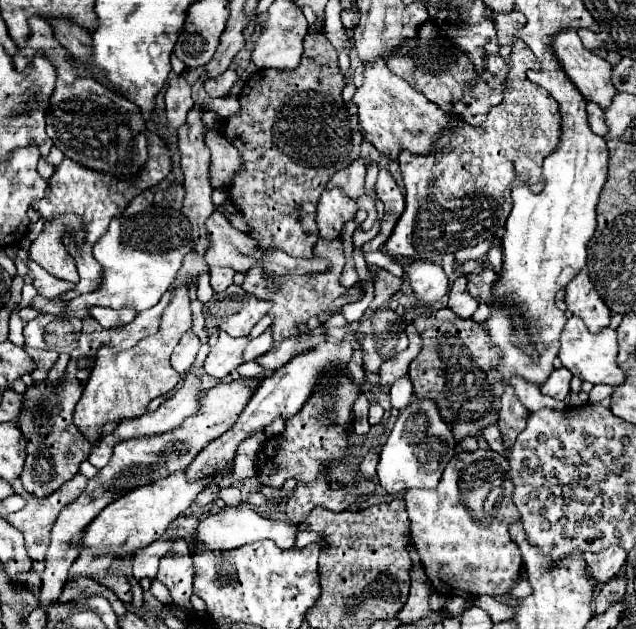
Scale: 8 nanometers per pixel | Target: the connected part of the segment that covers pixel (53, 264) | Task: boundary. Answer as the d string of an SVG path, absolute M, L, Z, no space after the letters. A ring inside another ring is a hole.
M71 215L47 221L41 235L31 243L29 253L31 253L31 259L37 265L41 265L47 273L51 273L53 277L77 283L79 275L77 275L75 261L73 261L73 257L69 257L69 253L63 245L63 235L65 235L67 227L71 227L75 233L79 233L81 221L77 221Z

